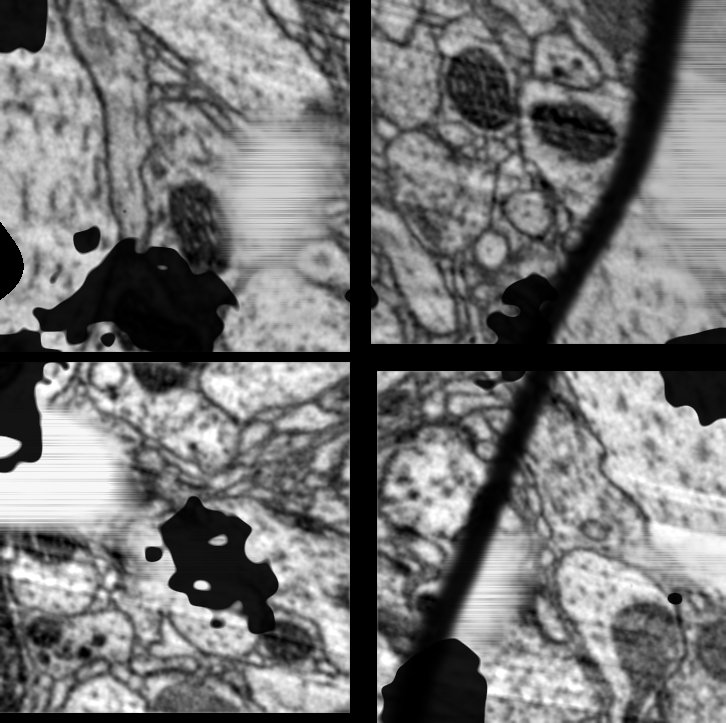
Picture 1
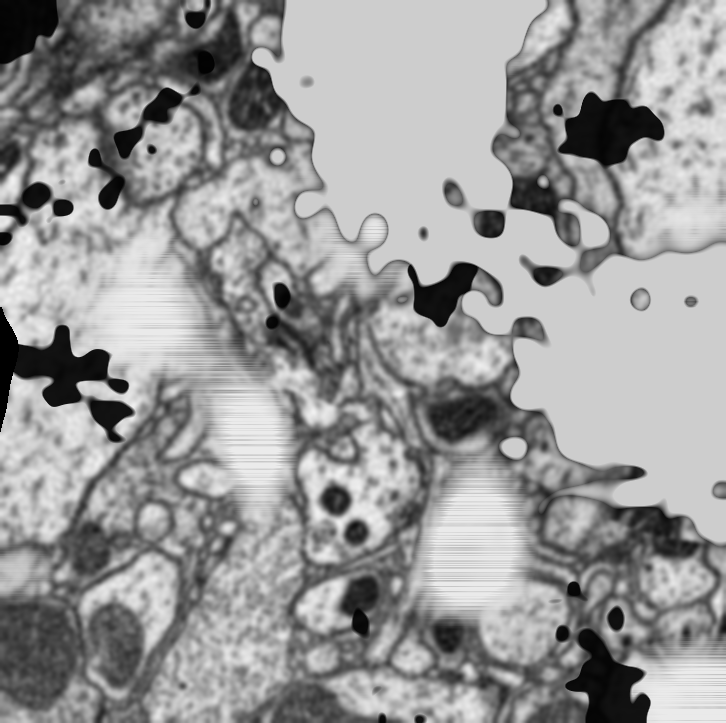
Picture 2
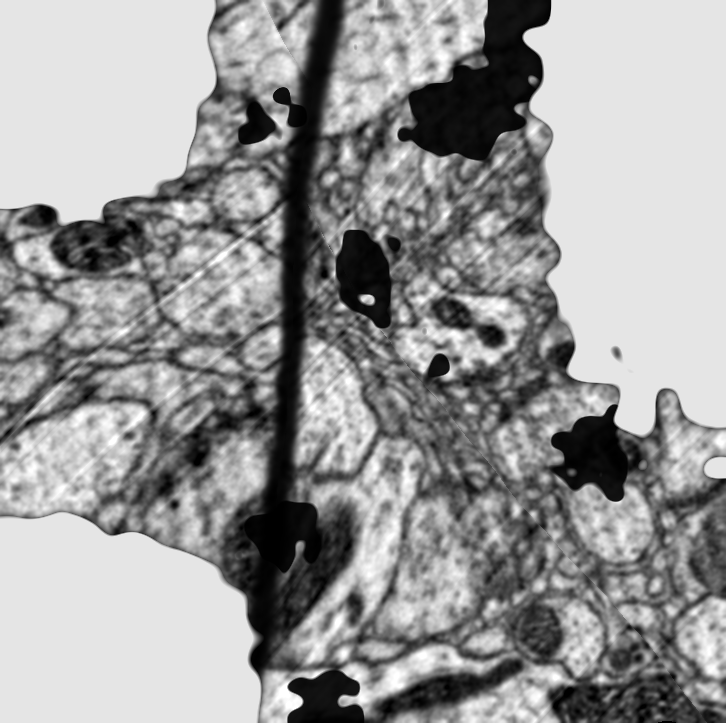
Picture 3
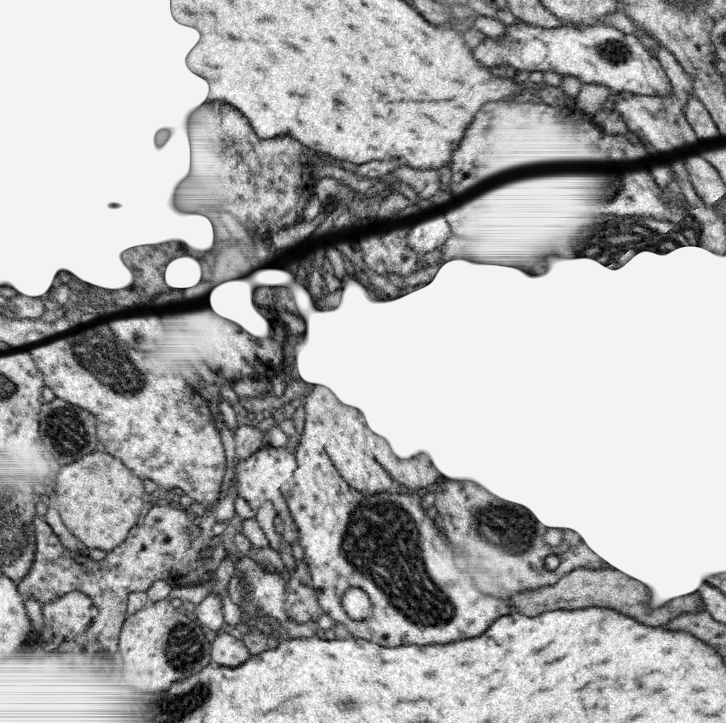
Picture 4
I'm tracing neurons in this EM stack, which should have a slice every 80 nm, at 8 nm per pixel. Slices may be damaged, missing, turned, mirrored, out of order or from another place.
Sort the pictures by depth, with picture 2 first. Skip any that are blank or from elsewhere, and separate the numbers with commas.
2, 3, 1, 4

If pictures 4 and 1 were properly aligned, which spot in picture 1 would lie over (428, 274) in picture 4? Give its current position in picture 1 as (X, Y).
(461, 229)

